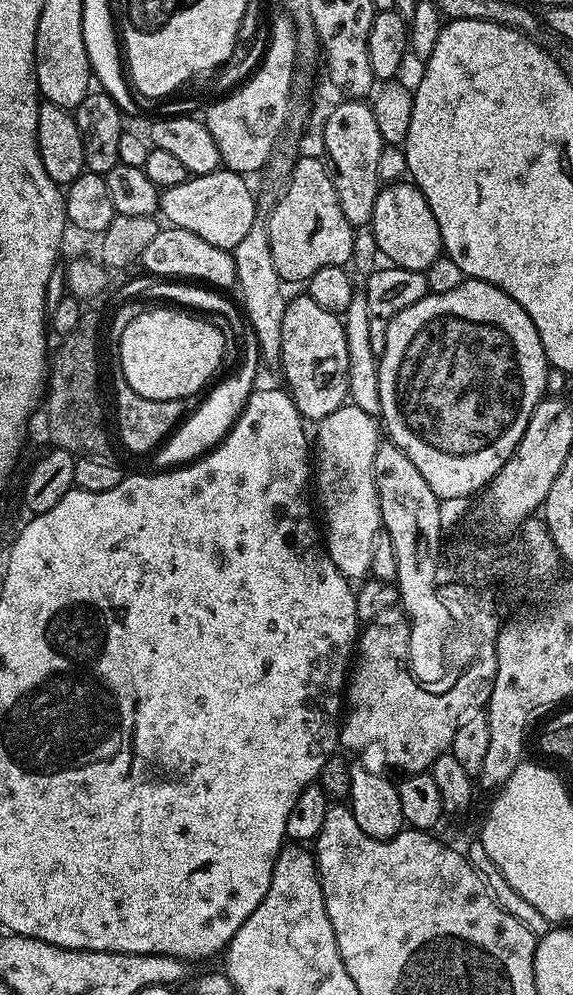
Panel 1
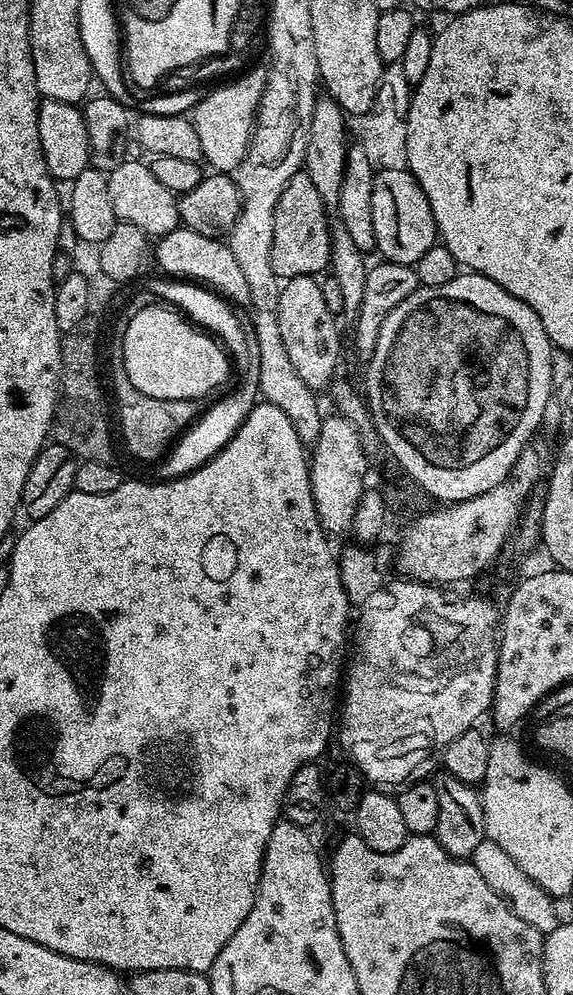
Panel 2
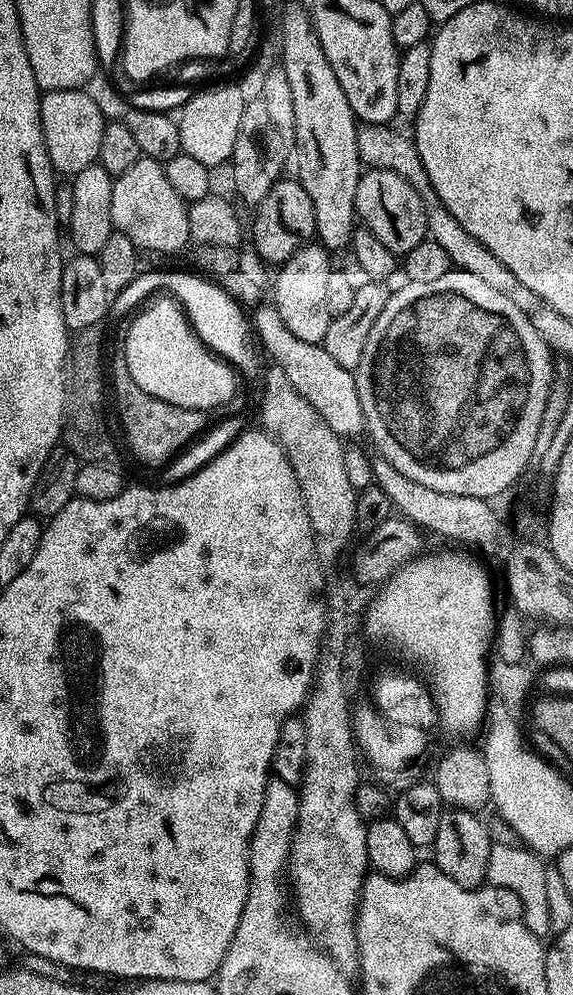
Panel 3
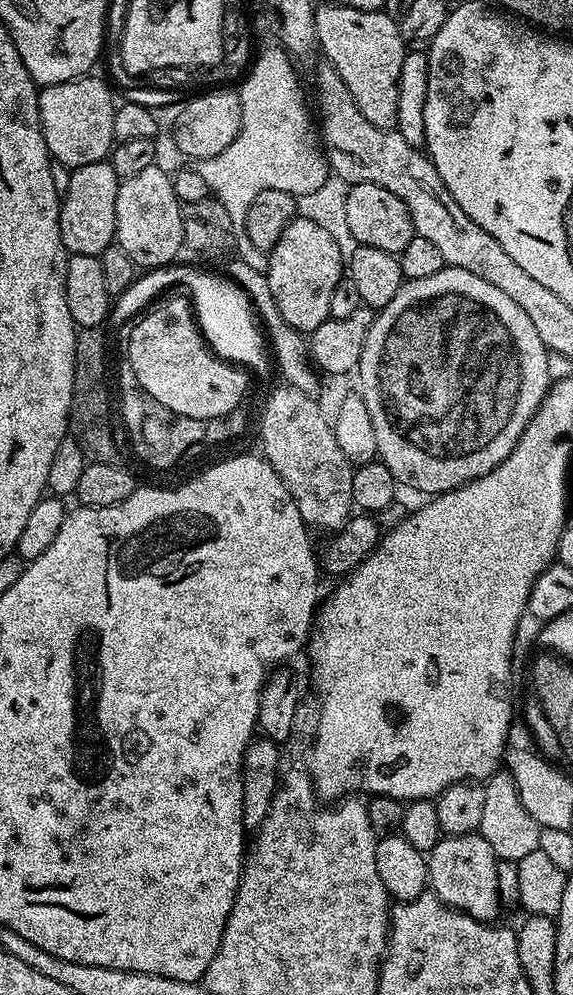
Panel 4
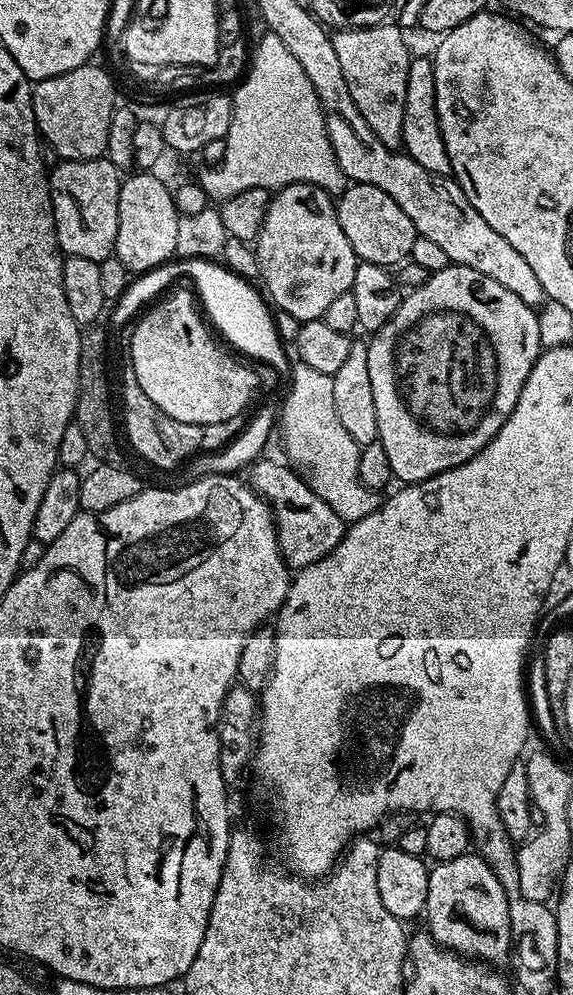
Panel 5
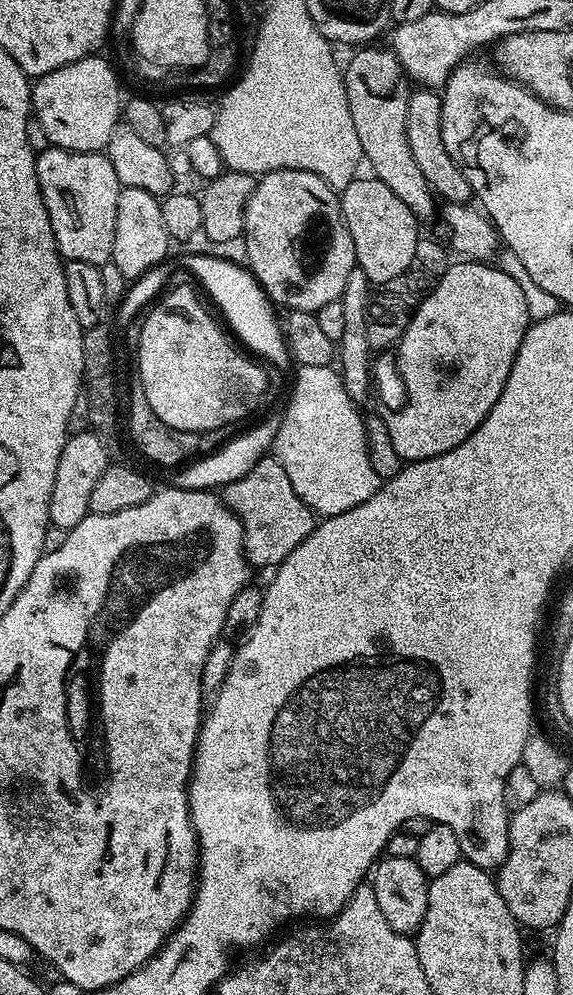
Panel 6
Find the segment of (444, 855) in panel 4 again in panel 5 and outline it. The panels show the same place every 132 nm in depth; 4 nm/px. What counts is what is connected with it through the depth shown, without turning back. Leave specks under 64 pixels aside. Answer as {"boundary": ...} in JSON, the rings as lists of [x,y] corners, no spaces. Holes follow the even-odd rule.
{"boundary":[[[479,854],[450,858],[450,862],[431,865],[424,907],[428,925],[426,931],[443,948],[489,965],[507,961],[512,950],[510,910],[502,890],[502,882]]]}

